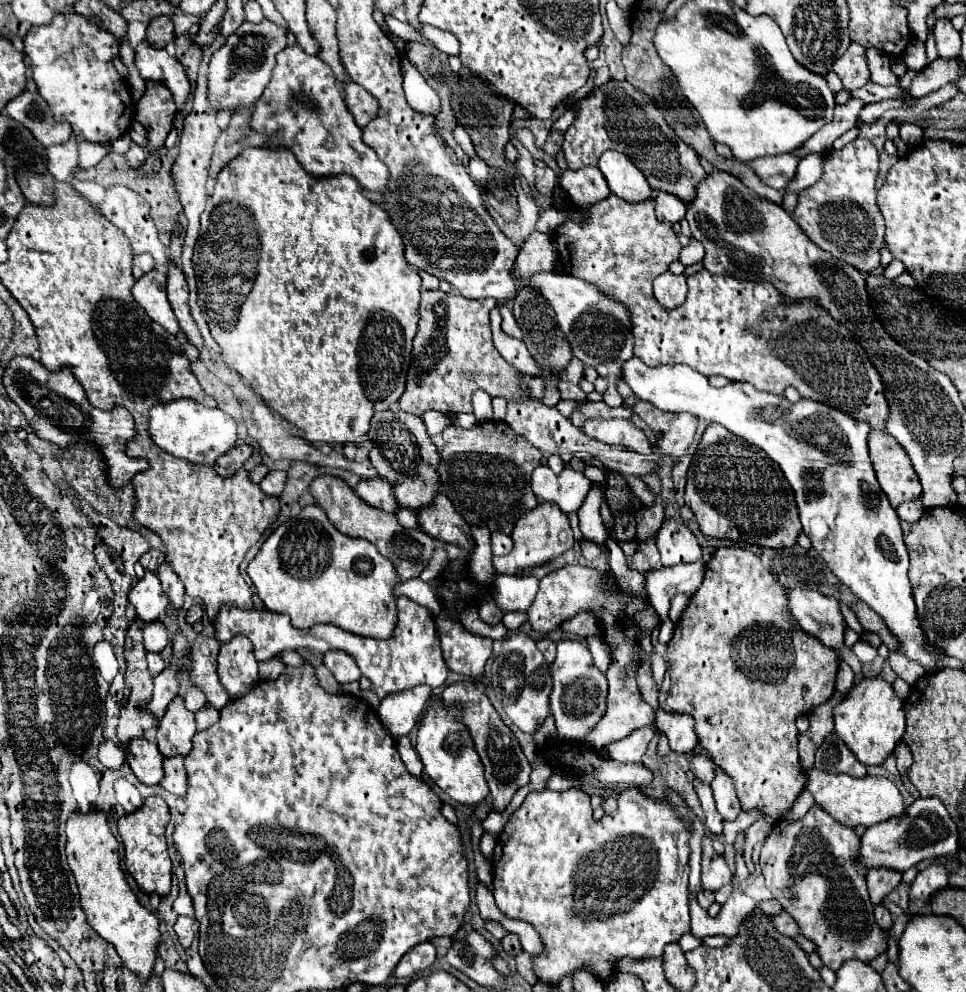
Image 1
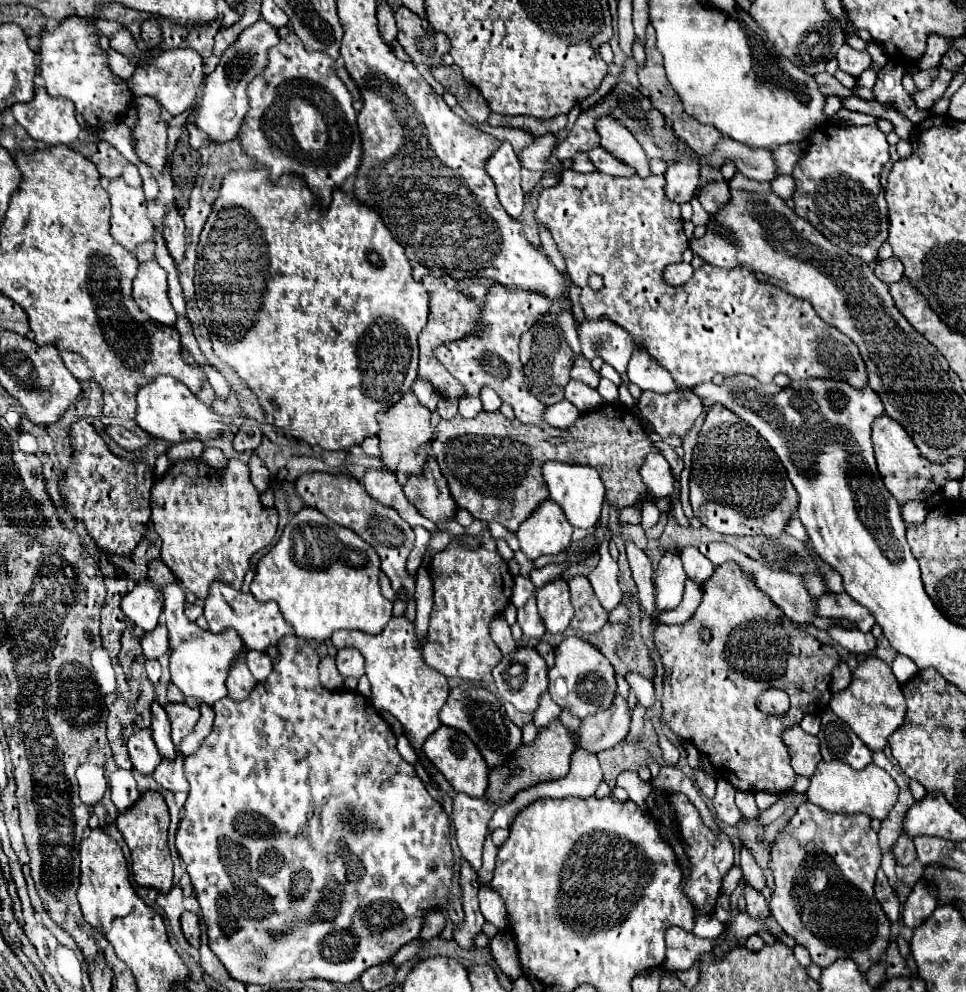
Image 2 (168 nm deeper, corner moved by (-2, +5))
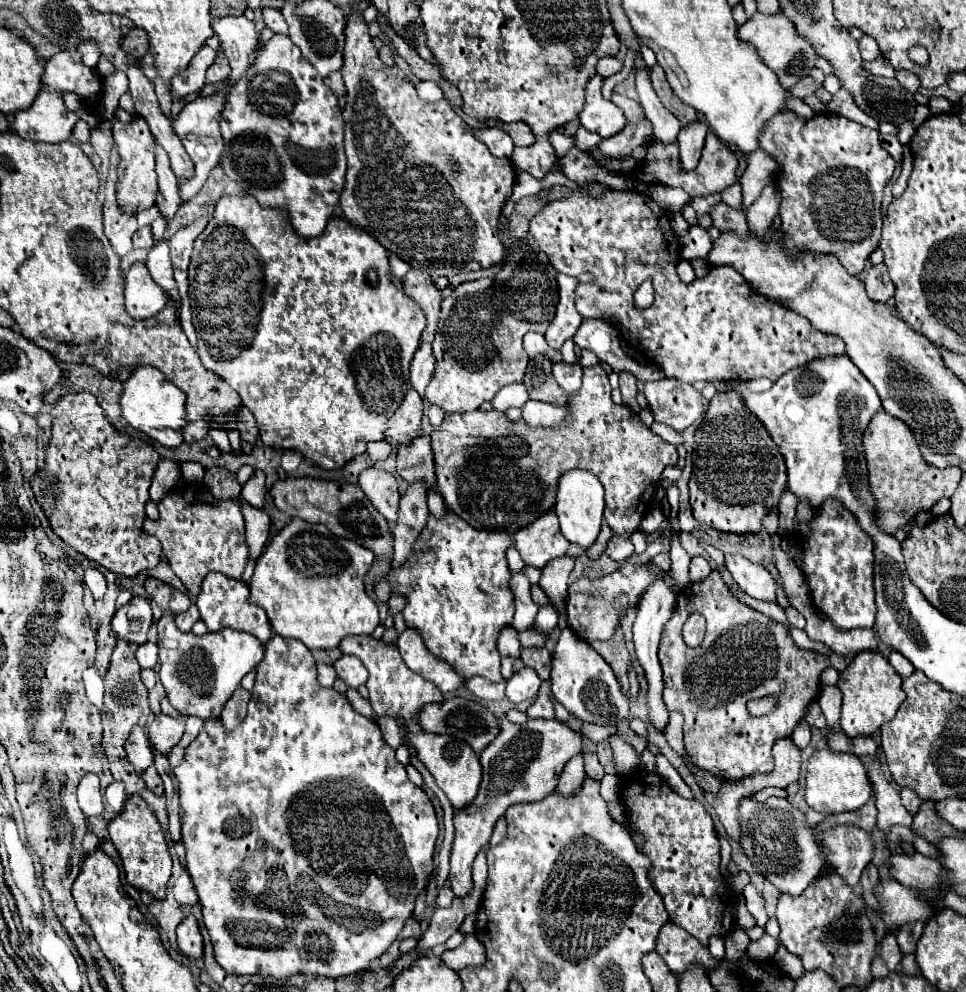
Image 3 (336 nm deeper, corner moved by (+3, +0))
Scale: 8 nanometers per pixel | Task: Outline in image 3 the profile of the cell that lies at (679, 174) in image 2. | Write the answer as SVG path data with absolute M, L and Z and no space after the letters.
M691 122L691 126L683 126L679 132L679 148L681 148L681 164L685 170L693 170L701 158L703 142L709 126L705 122Z

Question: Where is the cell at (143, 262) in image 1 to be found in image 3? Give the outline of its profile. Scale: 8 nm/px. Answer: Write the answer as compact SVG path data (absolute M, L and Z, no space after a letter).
M143 226L135 232L135 238L133 238L133 246L135 248L151 248L155 242L153 242L153 234L151 234L151 226Z

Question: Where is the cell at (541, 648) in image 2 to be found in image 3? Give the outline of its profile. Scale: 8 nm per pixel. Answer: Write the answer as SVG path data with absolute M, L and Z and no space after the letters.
M525 648L521 652L521 660L525 666L533 668L541 680L549 680L551 672L551 654L545 648Z

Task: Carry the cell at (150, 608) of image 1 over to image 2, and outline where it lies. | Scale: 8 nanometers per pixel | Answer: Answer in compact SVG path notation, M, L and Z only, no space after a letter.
M140 581L130 593L126 593L120 607L132 623L144 631L152 631L158 625L158 617L164 609L162 589L156 589L152 581Z

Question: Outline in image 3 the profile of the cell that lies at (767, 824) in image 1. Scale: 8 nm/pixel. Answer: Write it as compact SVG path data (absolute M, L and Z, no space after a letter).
M667 922L657 936L657 954L665 960L665 964L675 972L683 972L691 962L701 962L709 970L717 966L709 950L699 944L699 941L687 934L681 926Z

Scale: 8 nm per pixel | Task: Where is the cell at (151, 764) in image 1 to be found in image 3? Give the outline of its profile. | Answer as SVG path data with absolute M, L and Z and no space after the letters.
M133 726L125 750L127 750L129 762L135 766L137 772L143 772L153 764L153 750L151 750L147 732L141 726Z

